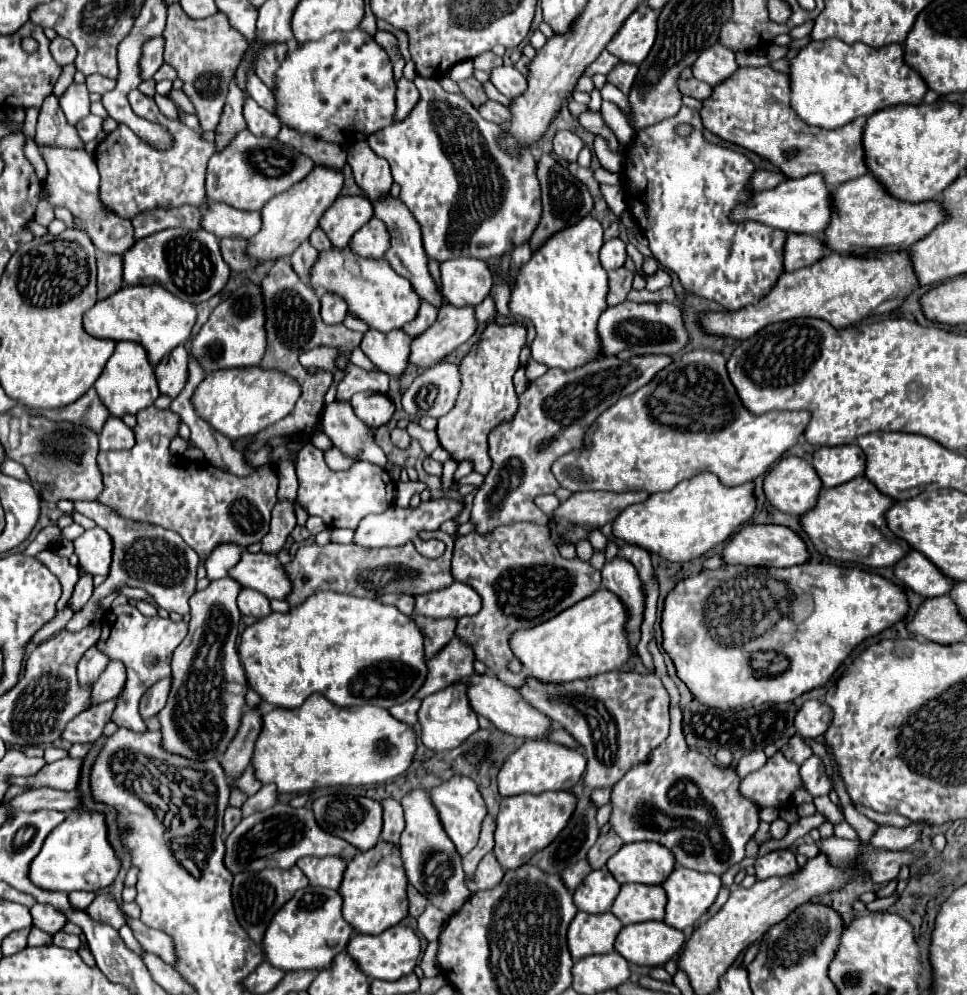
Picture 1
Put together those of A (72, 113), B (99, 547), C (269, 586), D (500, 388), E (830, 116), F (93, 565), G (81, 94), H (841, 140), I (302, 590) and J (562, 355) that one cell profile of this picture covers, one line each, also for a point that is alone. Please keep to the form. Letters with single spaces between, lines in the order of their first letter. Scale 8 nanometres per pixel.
A G
B F
C
D
E
H
I
J

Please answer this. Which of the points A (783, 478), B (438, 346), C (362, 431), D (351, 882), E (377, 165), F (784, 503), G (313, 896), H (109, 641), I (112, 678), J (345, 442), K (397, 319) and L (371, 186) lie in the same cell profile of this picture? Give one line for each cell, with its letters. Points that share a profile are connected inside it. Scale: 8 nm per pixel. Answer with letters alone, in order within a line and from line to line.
A F
B
C J
D
E L
G
H
I
K

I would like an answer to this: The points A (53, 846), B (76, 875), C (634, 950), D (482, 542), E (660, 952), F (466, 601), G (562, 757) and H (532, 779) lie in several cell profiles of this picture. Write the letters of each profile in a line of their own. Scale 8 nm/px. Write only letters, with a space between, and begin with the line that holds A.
A B
C E
D
F
G H

